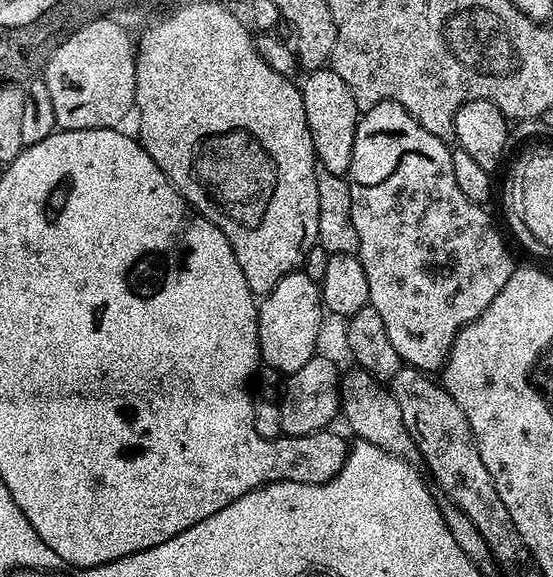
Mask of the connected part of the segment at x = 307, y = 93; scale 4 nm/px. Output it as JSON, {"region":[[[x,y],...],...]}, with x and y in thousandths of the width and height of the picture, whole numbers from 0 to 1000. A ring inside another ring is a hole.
{"region":[[[600,116],[570,120],[552,133],[552,146],[542,147],[544,168],[548,191],[555,191],[555,218],[562,225],[562,246],[573,269],[573,282],[579,289],[599,295],[599,302],[629,307],[649,206],[642,170],[635,170],[627,142],[620,142],[620,135],[613,135],[613,128],[606,128]]]}

